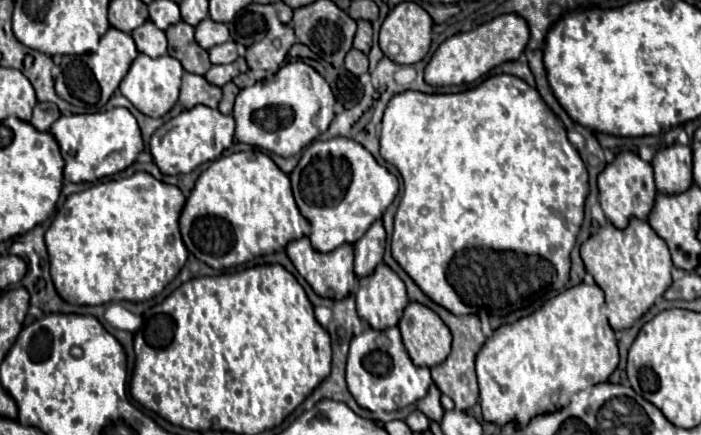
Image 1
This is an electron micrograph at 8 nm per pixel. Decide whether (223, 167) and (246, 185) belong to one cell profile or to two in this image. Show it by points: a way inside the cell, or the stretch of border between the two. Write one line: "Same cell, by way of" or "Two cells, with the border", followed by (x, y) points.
Same cell, by way of (235, 178)

